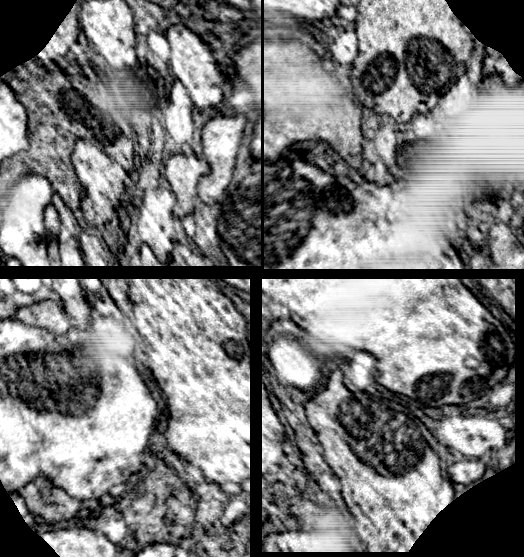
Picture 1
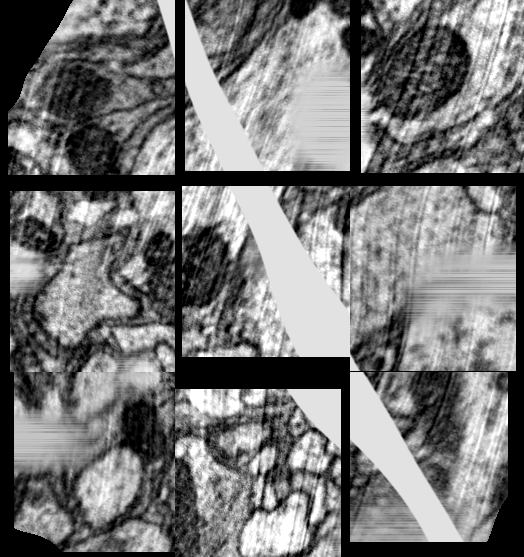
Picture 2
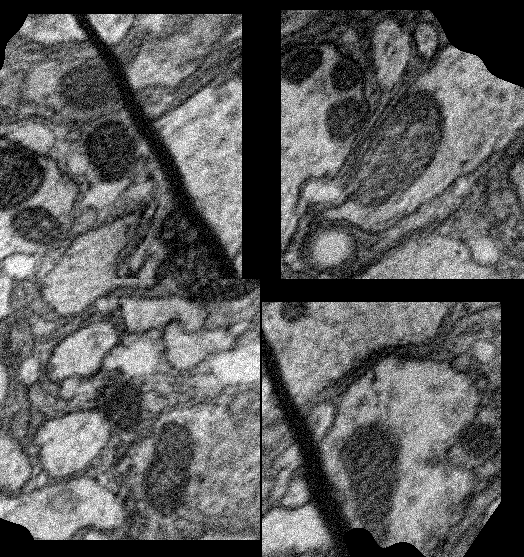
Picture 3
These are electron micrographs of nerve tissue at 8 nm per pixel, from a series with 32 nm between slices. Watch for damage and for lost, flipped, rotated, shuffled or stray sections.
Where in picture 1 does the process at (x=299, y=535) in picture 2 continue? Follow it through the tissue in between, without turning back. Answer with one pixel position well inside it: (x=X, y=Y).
(x=20, y=232)

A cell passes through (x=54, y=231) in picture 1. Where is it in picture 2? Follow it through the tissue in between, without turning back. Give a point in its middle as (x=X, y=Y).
(x=268, y=502)

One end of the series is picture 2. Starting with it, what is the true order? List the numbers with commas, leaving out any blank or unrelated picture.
2, 3, 1

